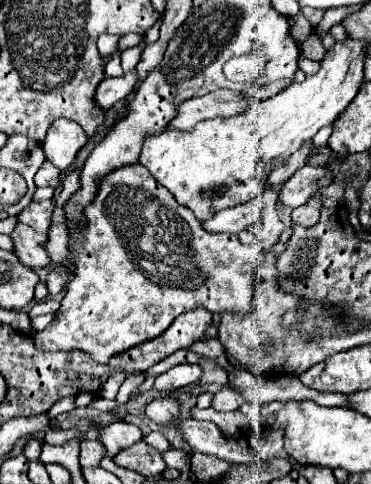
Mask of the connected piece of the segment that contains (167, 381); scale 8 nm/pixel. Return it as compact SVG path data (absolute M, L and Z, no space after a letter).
M182 363L182 365L176 365L176 367L168 369L166 373L158 375L158 381L154 383L154 387L160 391L174 391L174 389L180 389L186 385L196 385L200 381L202 373L204 373L204 369L200 365Z

